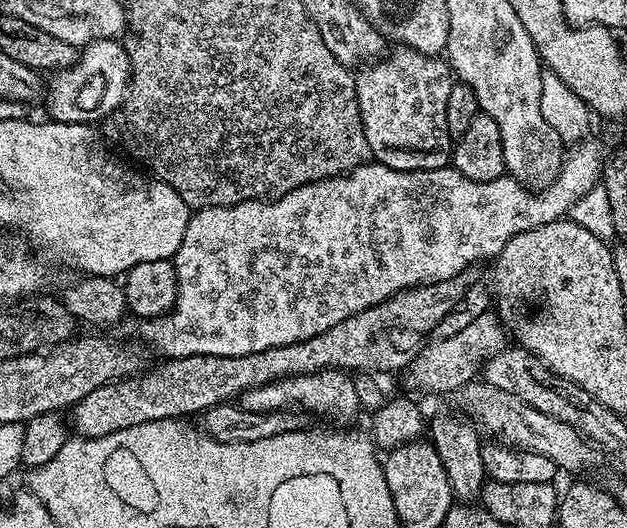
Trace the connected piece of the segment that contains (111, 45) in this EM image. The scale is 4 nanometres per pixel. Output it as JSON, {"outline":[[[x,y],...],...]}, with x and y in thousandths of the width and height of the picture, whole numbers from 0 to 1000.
{"outline":[[[187,72],[150,76],[129,91],[124,114],[100,134],[85,136],[70,172],[70,197],[88,233],[142,233],[174,227],[201,189],[207,169],[207,100]]]}

